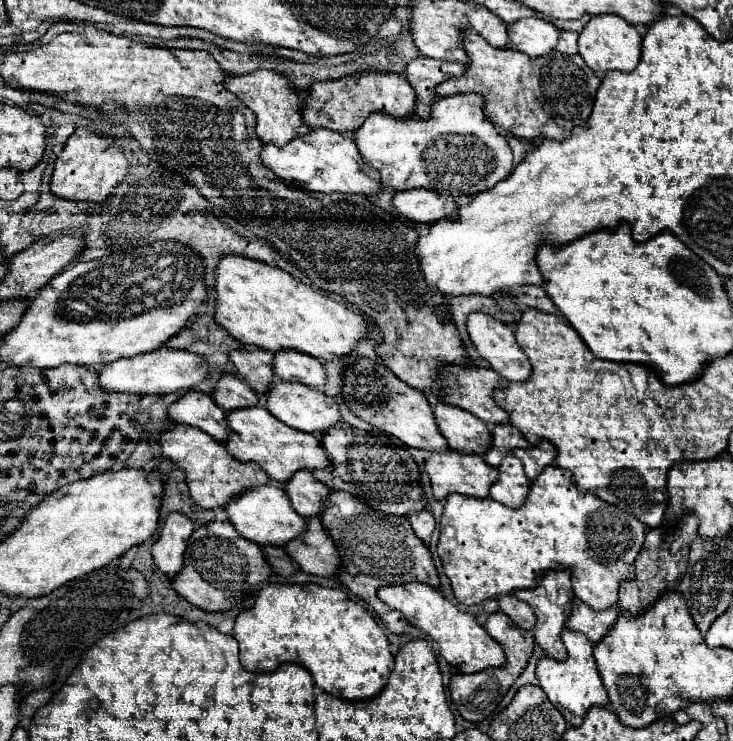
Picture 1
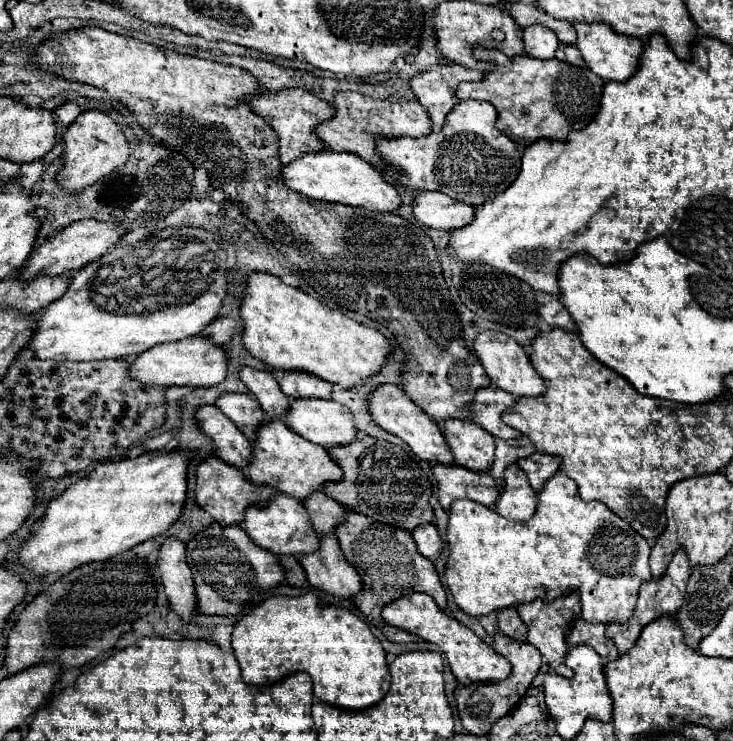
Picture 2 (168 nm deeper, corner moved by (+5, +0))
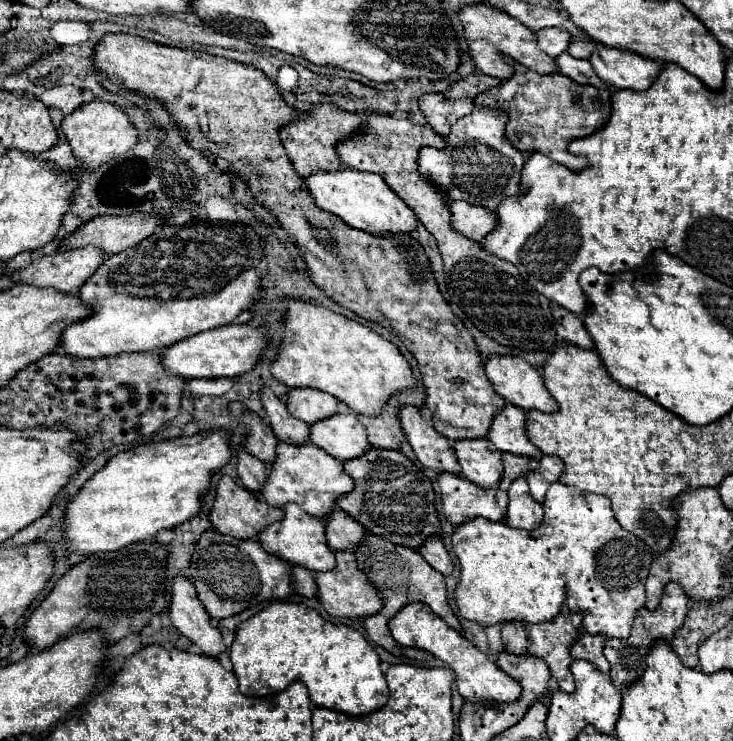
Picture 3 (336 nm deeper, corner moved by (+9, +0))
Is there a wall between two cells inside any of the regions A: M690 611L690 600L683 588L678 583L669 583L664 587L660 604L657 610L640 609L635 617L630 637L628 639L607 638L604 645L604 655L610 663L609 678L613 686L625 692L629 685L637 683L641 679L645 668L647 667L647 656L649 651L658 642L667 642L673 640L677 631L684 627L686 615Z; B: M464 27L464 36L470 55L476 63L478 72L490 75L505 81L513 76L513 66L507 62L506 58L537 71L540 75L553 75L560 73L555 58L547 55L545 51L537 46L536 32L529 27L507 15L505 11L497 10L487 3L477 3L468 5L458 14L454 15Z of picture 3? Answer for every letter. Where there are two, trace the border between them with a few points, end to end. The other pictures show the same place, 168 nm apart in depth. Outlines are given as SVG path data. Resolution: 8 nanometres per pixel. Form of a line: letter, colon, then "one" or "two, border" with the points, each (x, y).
A: one
B: one

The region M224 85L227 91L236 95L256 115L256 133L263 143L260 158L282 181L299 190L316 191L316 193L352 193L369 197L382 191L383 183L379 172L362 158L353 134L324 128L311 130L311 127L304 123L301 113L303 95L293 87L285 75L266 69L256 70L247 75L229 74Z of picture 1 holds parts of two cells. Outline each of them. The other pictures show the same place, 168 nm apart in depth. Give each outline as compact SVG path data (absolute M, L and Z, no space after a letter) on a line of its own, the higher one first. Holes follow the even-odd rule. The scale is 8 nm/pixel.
M260 69L247 75L229 74L224 85L256 115L256 133L263 145L272 144L284 147L292 140L310 132L311 127L304 123L302 117L302 93L297 91L290 79L276 71Z
M318 128L296 138L284 147L263 145L260 155L264 165L290 186L316 193L349 193L352 195L377 195L383 188L381 176L362 158L353 134Z

